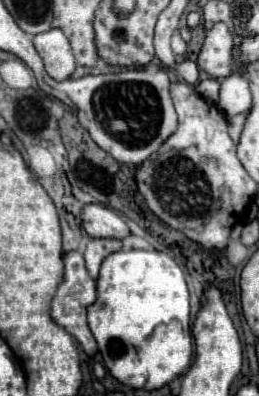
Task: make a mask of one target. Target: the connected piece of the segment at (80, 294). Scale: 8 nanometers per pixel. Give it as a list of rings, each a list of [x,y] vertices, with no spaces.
[[[67,252],[63,260],[65,260],[65,280],[57,288],[57,294],[53,298],[51,316],[59,326],[63,326],[71,336],[77,338],[77,342],[81,344],[81,348],[85,350],[87,356],[95,356],[97,354],[97,342],[95,342],[95,338],[89,330],[89,324],[87,324],[87,306],[91,306],[97,298],[95,280],[85,270],[85,260],[83,260],[81,252]]]

